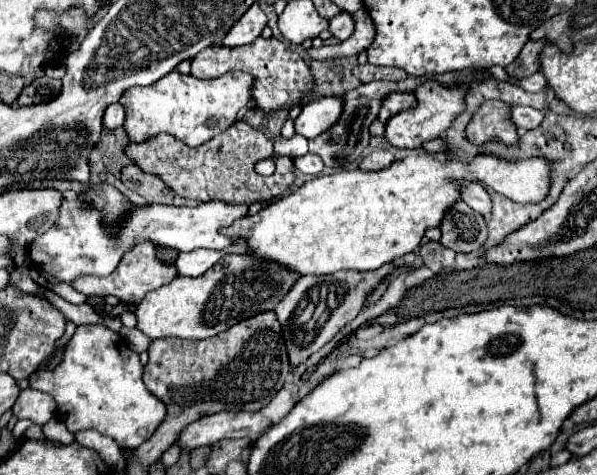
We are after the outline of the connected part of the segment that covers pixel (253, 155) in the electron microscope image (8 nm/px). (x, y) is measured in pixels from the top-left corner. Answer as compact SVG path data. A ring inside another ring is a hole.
M243 121L233 123L229 129L219 133L219 137L213 137L211 141L193 149L171 135L159 135L143 143L131 143L127 147L127 155L145 173L159 175L169 189L193 201L219 199L225 203L251 205L255 201L271 201L285 195L295 181L293 161L289 157L275 155L273 143L261 131L249 127ZM263 159L275 161L275 173L269 177L263 177L255 171L255 163Z

